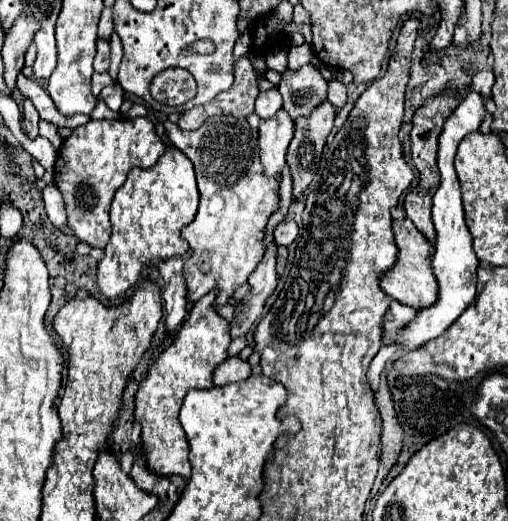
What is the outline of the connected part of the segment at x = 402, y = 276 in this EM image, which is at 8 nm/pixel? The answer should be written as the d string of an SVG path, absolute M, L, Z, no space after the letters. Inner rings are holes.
M409 218L395 220L393 232L395 232L395 244L399 248L399 262L395 264L393 270L389 270L383 276L383 290L391 298L395 298L415 310L423 310L423 308L433 306L439 298L439 282L437 282L433 268L431 268L431 258L433 258L431 242L417 230L417 226Z

